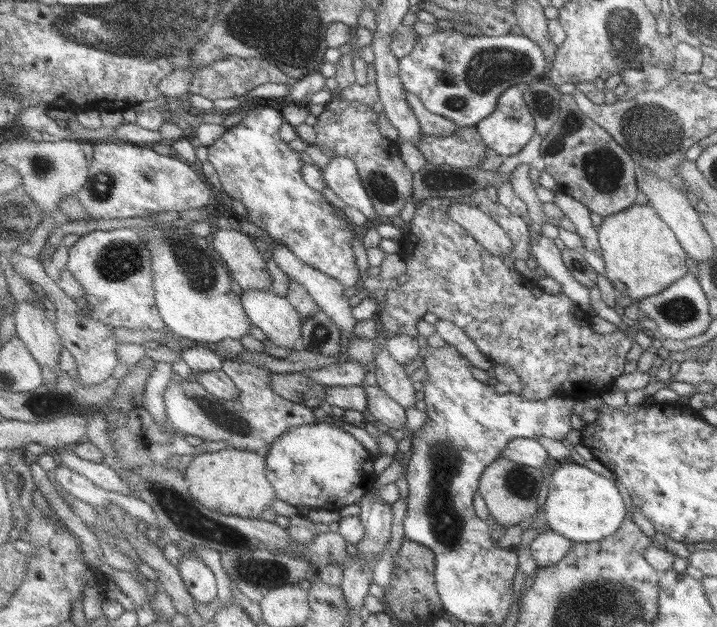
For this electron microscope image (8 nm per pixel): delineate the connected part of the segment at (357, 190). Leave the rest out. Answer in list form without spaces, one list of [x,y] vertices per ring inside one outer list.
[[[336,157],[331,159],[326,168],[322,170],[324,182],[347,205],[359,208],[369,220],[376,222],[377,210],[373,201],[373,195],[366,188],[358,163],[348,157]]]

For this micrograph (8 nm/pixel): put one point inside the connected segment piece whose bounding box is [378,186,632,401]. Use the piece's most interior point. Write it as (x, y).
(547, 339)

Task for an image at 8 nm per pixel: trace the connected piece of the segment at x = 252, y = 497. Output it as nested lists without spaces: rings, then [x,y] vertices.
[[[227,447],[196,457],[187,470],[187,478],[193,498],[206,509],[220,515],[262,519],[262,514],[279,499],[266,468],[266,456]]]

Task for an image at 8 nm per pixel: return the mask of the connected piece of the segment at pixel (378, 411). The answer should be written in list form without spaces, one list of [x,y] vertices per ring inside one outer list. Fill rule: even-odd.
[[[366,386],[369,394],[369,410],[384,429],[404,429],[408,424],[406,408],[394,400],[380,386]]]

